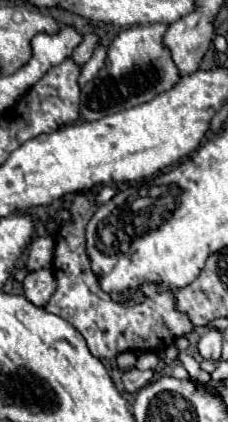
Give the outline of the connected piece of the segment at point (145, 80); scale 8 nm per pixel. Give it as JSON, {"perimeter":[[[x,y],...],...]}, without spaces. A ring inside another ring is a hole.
{"perimeter":[[[167,24],[133,26],[115,36],[107,48],[107,58],[97,76],[85,84],[81,92],[81,120],[99,120],[125,108],[145,104],[179,84],[181,72],[171,58],[171,50],[165,46],[163,36]]]}

